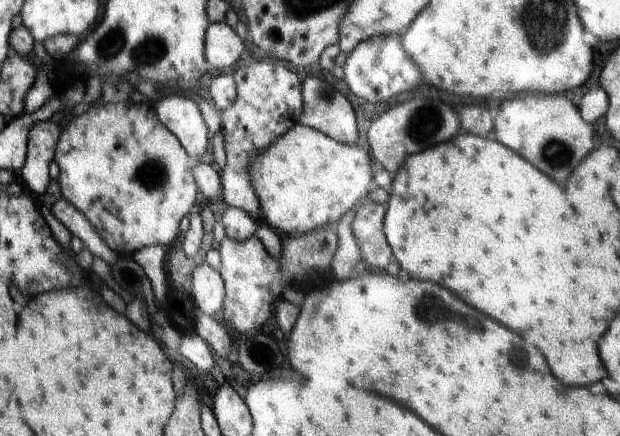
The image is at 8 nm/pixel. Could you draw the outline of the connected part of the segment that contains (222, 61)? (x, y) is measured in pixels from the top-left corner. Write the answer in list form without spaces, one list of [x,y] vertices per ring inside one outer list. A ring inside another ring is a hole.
[[[226,22],[211,23],[204,39],[206,60],[215,70],[226,72],[241,59],[244,43]]]

